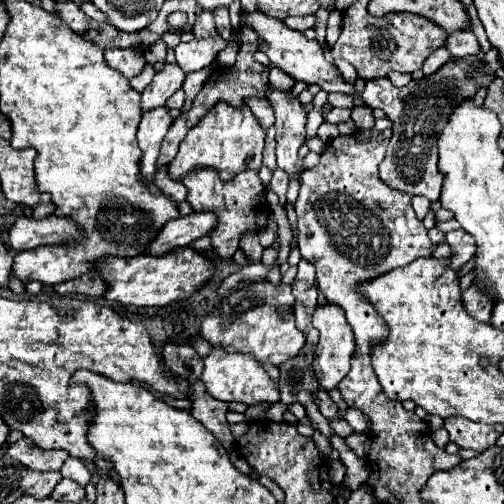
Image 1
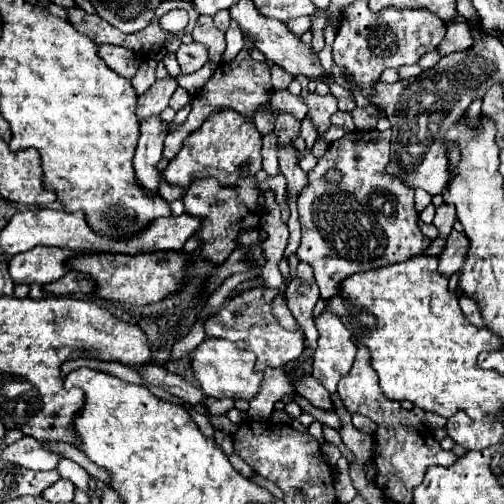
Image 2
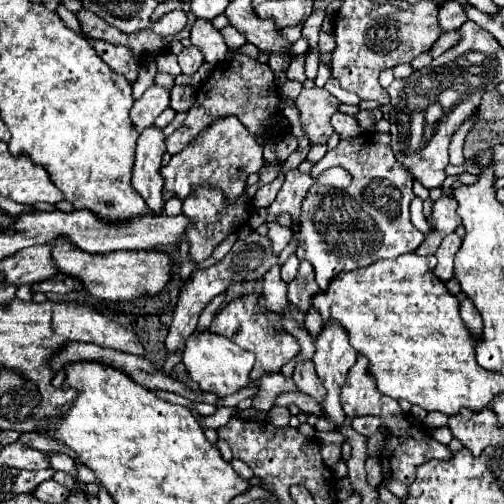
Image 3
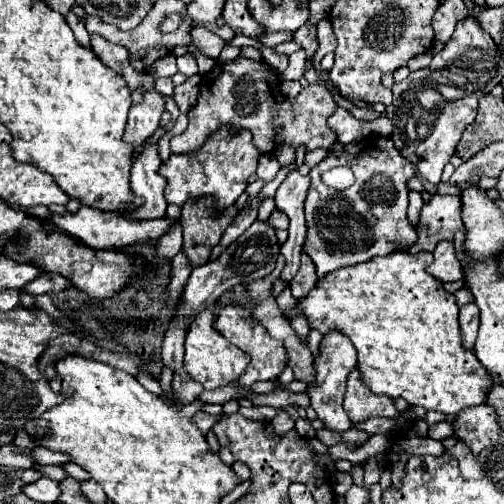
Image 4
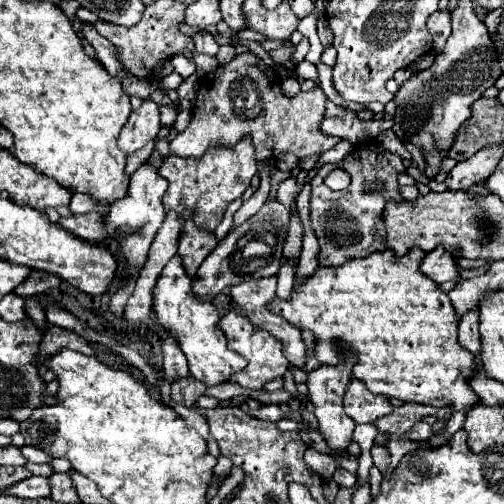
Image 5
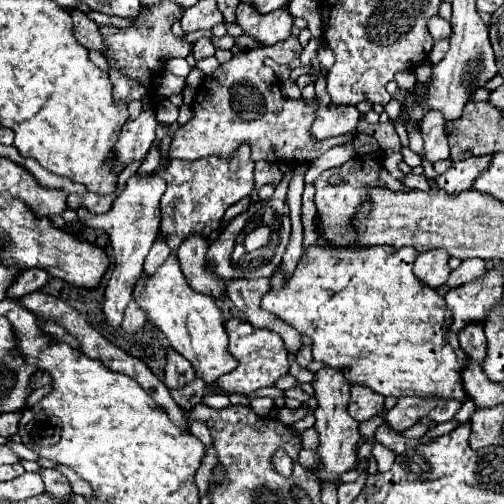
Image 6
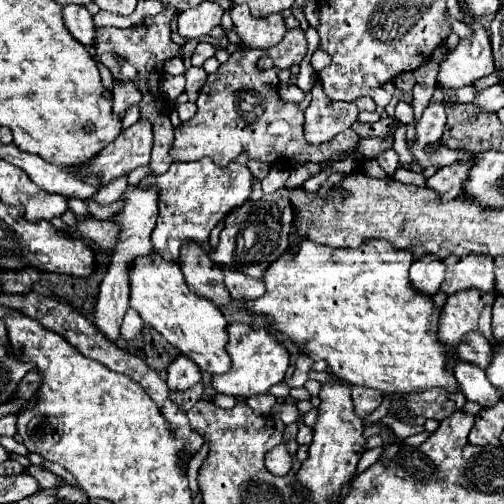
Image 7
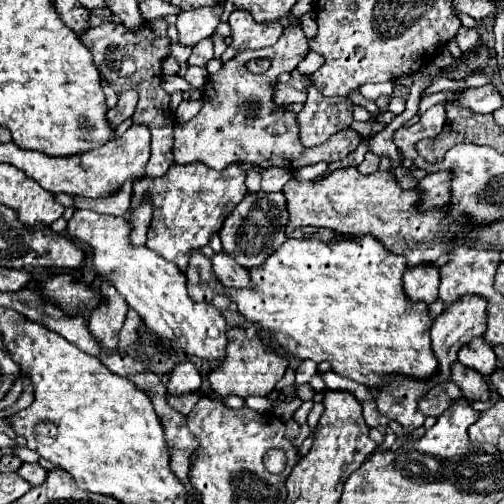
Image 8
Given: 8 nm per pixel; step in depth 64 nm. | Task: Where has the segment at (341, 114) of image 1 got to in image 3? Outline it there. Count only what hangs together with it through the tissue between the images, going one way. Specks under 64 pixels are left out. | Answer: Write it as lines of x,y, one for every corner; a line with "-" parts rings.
336,112
332,116
332,126
334,126
336,132
340,132
342,138
354,138
356,134
362,134
362,128
360,126
356,130
354,116
348,116
348,114
342,114
342,112

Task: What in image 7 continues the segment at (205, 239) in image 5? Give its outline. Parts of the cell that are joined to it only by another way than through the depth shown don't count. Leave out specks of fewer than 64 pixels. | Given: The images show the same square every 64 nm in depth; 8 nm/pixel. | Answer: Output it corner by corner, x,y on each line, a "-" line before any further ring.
184,244
184,248
180,250
180,268
188,288
194,294
212,300
216,306
224,306
230,302
230,294
224,286
220,268
210,262
200,244

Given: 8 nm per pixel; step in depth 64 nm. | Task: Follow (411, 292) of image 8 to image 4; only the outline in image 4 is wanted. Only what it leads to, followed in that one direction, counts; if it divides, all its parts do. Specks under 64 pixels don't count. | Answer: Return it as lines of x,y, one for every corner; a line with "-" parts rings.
452,240
438,242
434,250
434,262
428,266
428,274
432,274
440,282
462,280
462,268
458,264

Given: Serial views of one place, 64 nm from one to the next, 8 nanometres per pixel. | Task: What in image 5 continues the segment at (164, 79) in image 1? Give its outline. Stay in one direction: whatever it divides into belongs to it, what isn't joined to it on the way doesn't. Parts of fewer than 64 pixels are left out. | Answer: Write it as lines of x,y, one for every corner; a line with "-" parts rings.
148,98
142,102
142,106
138,110
132,110
132,114
130,114
128,122
124,124
120,138
118,138
118,146
126,154
140,150
148,140
152,140
160,132
162,124
160,124
158,108
160,106

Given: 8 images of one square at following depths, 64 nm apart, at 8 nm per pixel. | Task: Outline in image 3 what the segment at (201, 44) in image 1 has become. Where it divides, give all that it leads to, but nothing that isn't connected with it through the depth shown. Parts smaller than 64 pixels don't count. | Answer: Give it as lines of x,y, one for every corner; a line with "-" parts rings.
188,46
178,54
178,64
184,74
194,74
204,64
204,56
196,46

